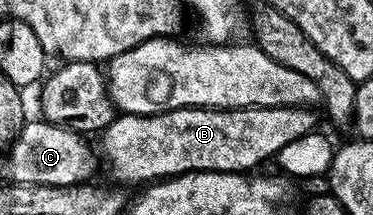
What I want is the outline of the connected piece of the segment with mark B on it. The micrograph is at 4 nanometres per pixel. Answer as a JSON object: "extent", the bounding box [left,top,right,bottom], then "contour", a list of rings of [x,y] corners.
{"extent":[99,107,317,183],"contour":[[[266,107],[265,109],[171,109],[168,113],[152,113],[143,117],[137,113],[117,115],[99,134],[99,152],[108,164],[113,182],[144,181],[155,183],[161,179],[179,177],[181,173],[243,173],[252,171],[255,165],[275,158],[286,143],[302,139],[302,135],[317,128],[316,117],[311,108]]]}

